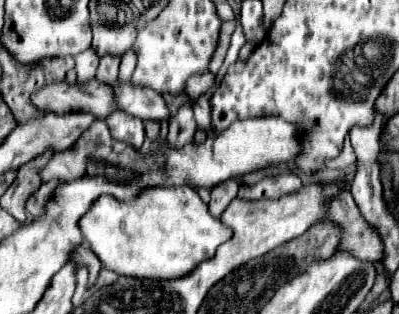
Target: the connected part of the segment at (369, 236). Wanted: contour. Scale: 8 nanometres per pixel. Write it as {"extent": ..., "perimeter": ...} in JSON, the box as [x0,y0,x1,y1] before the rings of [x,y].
{"extent":[327,192,383,262],"perimeter":[[[343,192],[343,196],[339,196],[335,204],[331,204],[331,216],[327,218],[343,228],[343,236],[337,250],[347,250],[361,260],[371,262],[383,258],[383,242],[379,232],[367,220],[363,220],[349,192]]]}

